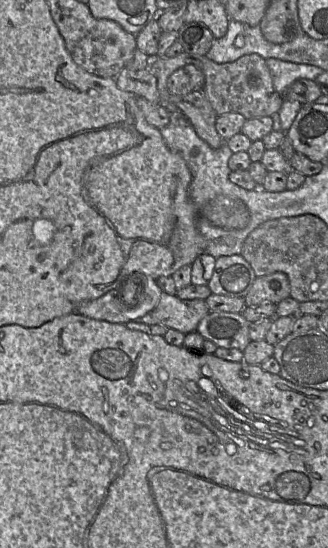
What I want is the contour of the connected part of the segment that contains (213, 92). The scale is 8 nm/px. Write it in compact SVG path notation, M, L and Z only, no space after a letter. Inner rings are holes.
M182 52L173 58L156 56L155 59L152 59L149 69L157 79L161 102L177 106L192 124L197 135L214 149L222 147L226 142L215 127L218 115L234 112L243 115L246 119L271 117L278 113L284 100L283 96L274 88L266 59L258 54L246 54L233 62L216 63L206 55ZM189 64L203 72L205 82L202 90L192 91L186 95L171 94L167 89L169 76L177 69Z

